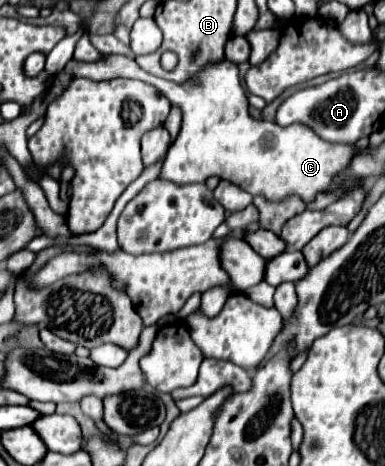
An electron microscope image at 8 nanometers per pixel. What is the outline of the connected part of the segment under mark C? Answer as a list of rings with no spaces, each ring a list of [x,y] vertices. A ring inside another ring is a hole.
[[[107,55],[93,63],[81,63],[81,61],[73,59],[67,63],[65,71],[71,73],[73,77],[85,77],[91,81],[107,81],[107,79],[117,79],[117,77],[141,79],[141,81],[157,87],[173,105],[177,105],[183,111],[181,131],[179,131],[175,143],[169,147],[167,159],[163,163],[163,171],[159,175],[161,179],[173,181],[177,185],[187,185],[193,181],[205,183],[209,177],[217,175],[219,179],[231,181],[233,185],[241,187],[243,191],[251,193],[253,197],[261,195],[267,201],[283,201],[291,195],[297,195],[303,199],[303,203],[309,203],[309,201],[313,201],[313,197],[317,197],[319,191],[329,189],[329,185],[333,185],[333,177],[337,177],[337,173],[343,173],[349,167],[349,161],[353,161],[353,157],[357,153],[361,153],[361,149],[357,149],[355,145],[331,145],[327,141],[321,141],[305,125],[279,127],[277,123],[271,123],[265,119],[253,119],[247,111],[247,95],[245,95],[243,81],[239,77],[239,69],[233,61],[227,61],[227,59],[209,63],[205,69],[201,69],[189,81],[183,81],[183,83],[173,83],[173,81],[155,77],[155,75],[143,71],[135,63],[135,59],[125,57],[125,55]]]

